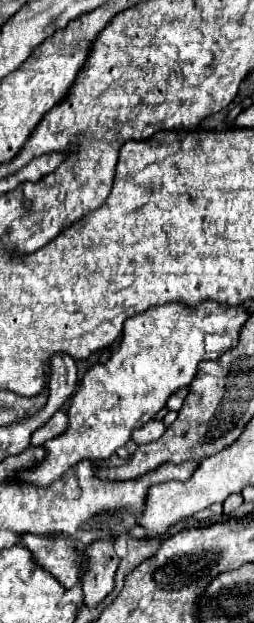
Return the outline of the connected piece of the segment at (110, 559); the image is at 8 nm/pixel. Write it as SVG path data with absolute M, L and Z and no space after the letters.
M109 541L93 543L85 553L89 555L89 567L85 569L85 579L81 581L85 595L83 603L87 607L95 607L115 589L115 571L121 559Z

